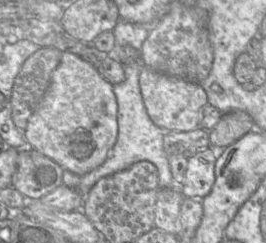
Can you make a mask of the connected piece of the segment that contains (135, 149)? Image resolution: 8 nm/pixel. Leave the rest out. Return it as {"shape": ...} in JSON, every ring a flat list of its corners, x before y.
{"shape":[[139,53,139,60,133,64,123,65,124,81,112,86,117,101,118,135,115,145,104,163,82,176,63,169,63,184,76,190,83,197,83,202,98,180,123,171,139,161,149,161,157,168,159,188,180,189,181,185,177,185,172,177,168,156,164,151,163,136,165,131,152,122,143,103,139,88,139,72,141,68,142,63]]}

